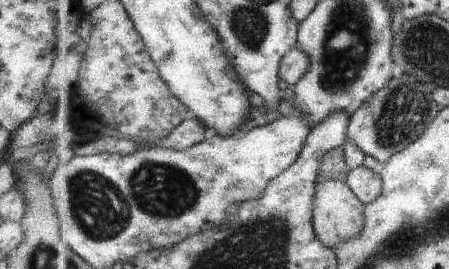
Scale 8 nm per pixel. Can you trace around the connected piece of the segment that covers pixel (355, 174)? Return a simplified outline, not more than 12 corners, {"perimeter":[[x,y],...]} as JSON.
{"perimeter":[[379,168],[352,169],[346,183],[365,205],[384,188]]}

